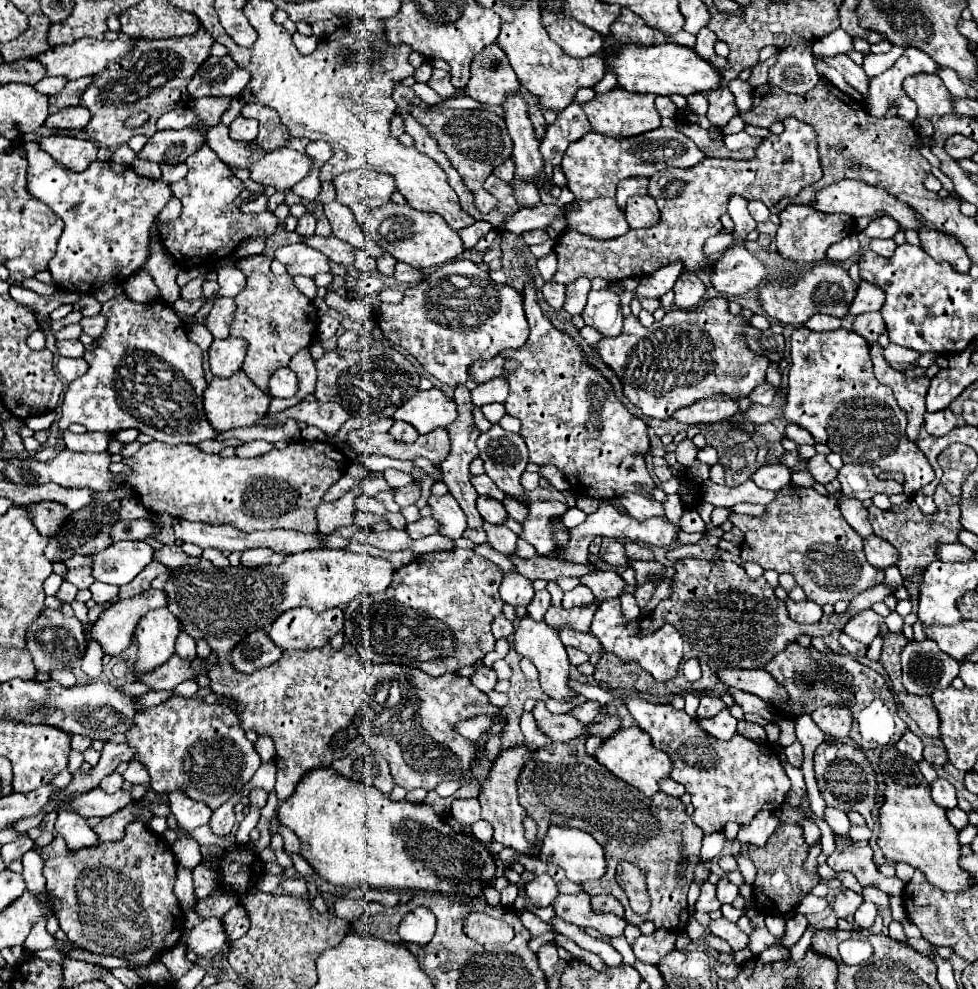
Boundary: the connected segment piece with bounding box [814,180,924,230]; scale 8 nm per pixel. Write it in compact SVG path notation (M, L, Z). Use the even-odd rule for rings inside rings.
M842 180L842 182L836 182L832 186L826 186L824 190L820 190L816 194L814 208L822 210L822 212L838 212L838 214L842 212L842 214L848 214L848 216L854 216L854 218L882 214L882 216L888 216L888 218L896 218L896 222L900 224L902 230L908 230L908 228L920 230L924 226L924 222L916 216L916 210L912 206L906 206L906 202L898 202L898 198L894 198L886 190L862 184L858 180Z

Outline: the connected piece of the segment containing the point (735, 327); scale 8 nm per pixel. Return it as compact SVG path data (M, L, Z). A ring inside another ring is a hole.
M724 296L706 300L698 310L670 310L660 322L654 322L650 328L644 328L638 316L630 314L624 320L624 330L620 336L604 338L596 344L602 360L618 374L624 384L624 394L632 404L636 404L646 416L668 420L676 410L690 406L692 402L710 398L714 394L728 394L738 400L748 396L758 384L764 382L768 358L752 352L746 344L746 330L750 322L744 316L734 316L728 312L728 300Z

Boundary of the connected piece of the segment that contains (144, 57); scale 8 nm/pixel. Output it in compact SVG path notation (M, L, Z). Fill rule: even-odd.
M204 28L184 38L138 40L128 56L110 64L102 74L94 76L94 82L82 94L80 106L92 112L92 120L88 122L84 132L92 140L108 148L126 144L132 138L132 134L152 136L156 132L156 120L164 112L170 112L180 106L190 106L192 98L186 86L192 80L198 66L210 56L212 42L212 36ZM140 112L148 112L150 120L140 128L126 128L126 120Z

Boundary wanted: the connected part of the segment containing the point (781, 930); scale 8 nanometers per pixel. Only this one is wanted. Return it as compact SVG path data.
M768 914L765 917L765 925L775 937L781 938L785 933L785 919L778 914Z

